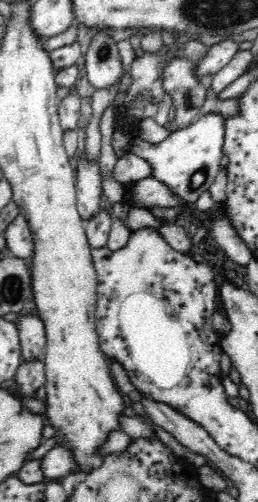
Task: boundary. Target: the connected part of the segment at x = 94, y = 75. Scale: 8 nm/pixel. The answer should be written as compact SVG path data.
M103 28L89 42L84 57L88 81L95 91L110 90L117 86L125 69L116 42Z

